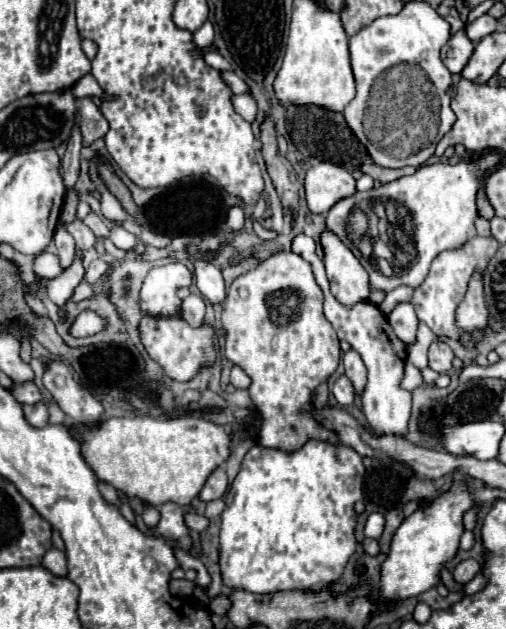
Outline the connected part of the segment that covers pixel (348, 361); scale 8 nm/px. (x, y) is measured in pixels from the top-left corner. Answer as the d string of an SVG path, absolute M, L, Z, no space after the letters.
M348 350L342 358L344 368L346 368L346 376L352 380L356 394L360 394L364 390L364 380L366 380L366 368L364 362L360 358L360 354L356 350Z

